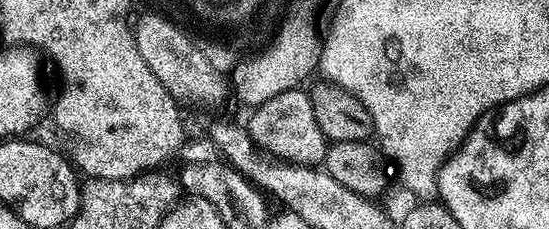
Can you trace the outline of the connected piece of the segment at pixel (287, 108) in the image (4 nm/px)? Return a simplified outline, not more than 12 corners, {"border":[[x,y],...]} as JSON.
{"border":[[290,89],[253,111],[253,142],[277,159],[323,163],[311,95]]}

